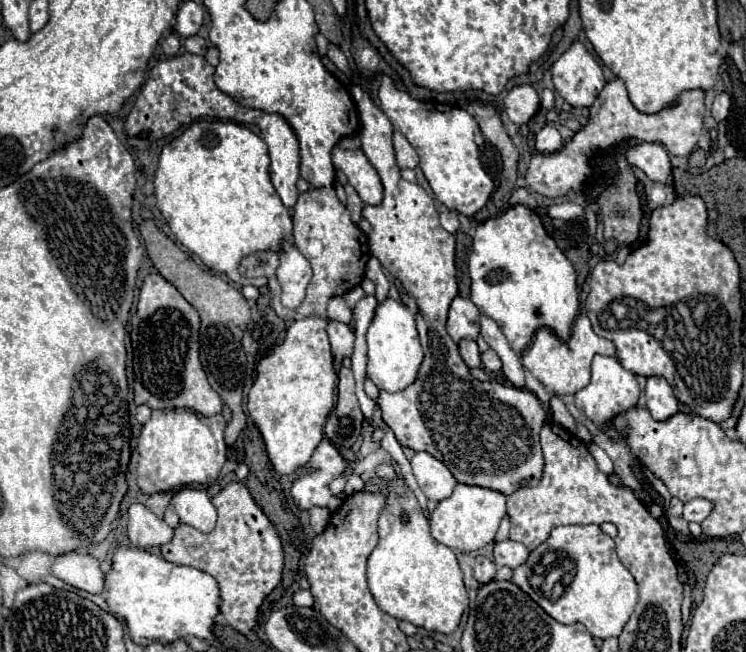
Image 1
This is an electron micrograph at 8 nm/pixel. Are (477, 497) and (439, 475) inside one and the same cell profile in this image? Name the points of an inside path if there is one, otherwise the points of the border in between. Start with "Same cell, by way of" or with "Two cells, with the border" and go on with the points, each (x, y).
Two cells, with the border (435, 504), (451, 496), (453, 490), (455, 489), (455, 486), (458, 483)

